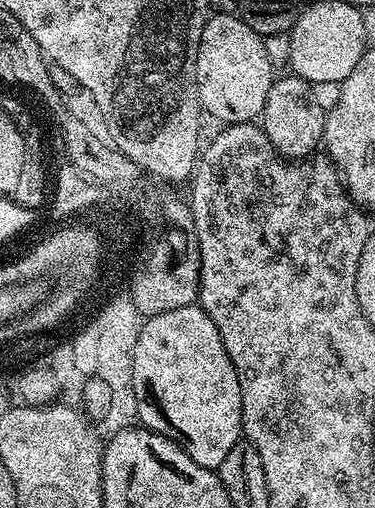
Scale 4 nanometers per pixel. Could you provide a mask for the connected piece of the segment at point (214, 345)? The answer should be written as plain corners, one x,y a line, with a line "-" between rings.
190,304
149,317
144,324
138,336
133,337
134,356
130,370
130,384
138,407
137,423
180,445
192,462
211,470
218,469
228,450
232,450
243,435
242,395
238,375
212,318
202,307

